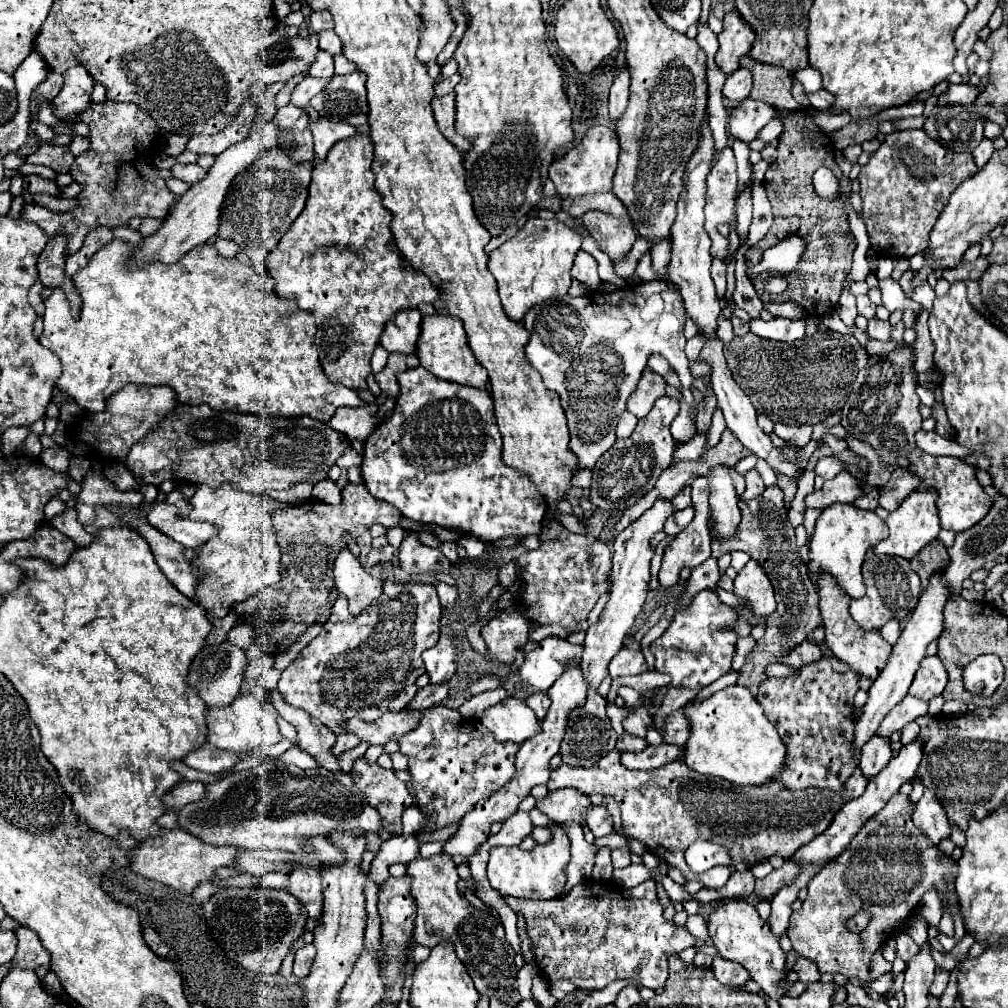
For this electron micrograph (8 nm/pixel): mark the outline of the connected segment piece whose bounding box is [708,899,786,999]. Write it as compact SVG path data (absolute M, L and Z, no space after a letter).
M744 899L726 901L716 911L710 913L708 933L710 933L710 939L714 941L714 947L718 949L718 955L722 959L736 961L736 963L744 965L750 971L752 981L756 981L770 999L780 999L786 993L786 989L776 987L778 981L786 977L786 971L784 971L786 953L782 951L778 937L772 935L768 923L760 919L754 905L750 905Z

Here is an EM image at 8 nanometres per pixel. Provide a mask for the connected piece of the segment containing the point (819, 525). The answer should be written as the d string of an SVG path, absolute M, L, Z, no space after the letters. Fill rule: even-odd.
M830 505L822 511L822 515L816 521L814 533L810 535L810 579L816 583L820 575L832 575L850 599L864 597L866 587L862 581L860 567L864 563L866 551L886 537L888 527L874 511L856 509L854 505Z

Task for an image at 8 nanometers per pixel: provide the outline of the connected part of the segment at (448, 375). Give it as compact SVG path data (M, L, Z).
M426 315L422 317L422 331L420 331L420 339L416 343L416 355L420 359L420 365L430 371L432 375L436 375L438 379L444 381L454 381L460 385L470 385L470 387L486 387L488 375L486 369L482 369L472 353L472 349L468 347L466 341L466 331L462 329L462 321L456 317L448 317L448 315Z

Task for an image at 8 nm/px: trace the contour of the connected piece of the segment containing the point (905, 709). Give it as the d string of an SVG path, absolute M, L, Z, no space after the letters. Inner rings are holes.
M906 695L906 697L884 717L884 721L880 723L876 735L888 739L894 731L900 731L900 729L902 729L904 725L908 725L910 721L926 715L926 711L928 711L928 703L926 703L926 701L920 701L920 699L916 699L916 697Z

